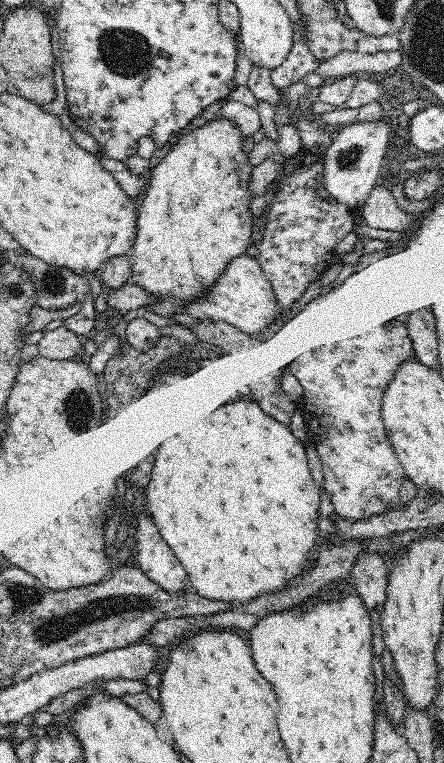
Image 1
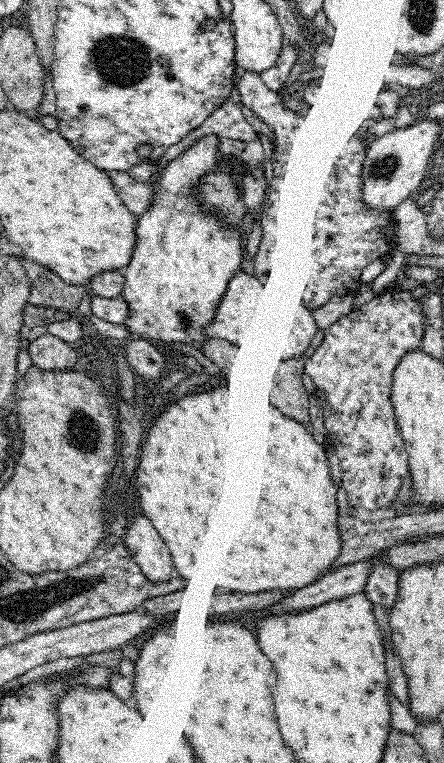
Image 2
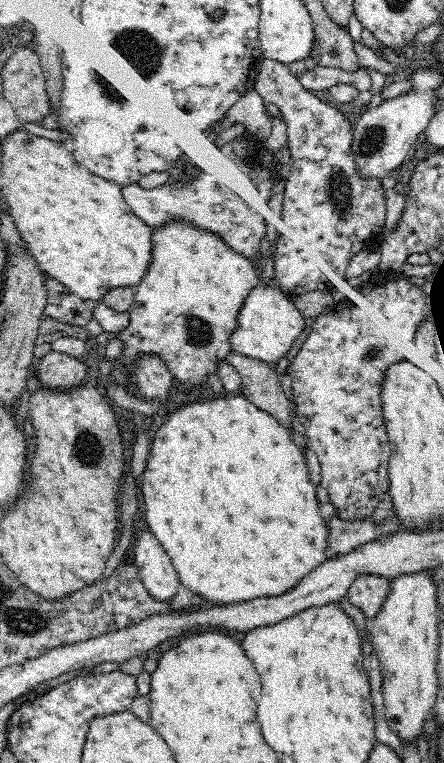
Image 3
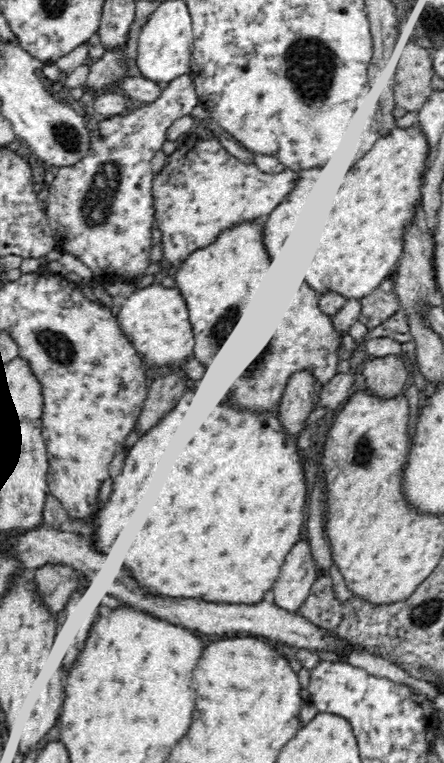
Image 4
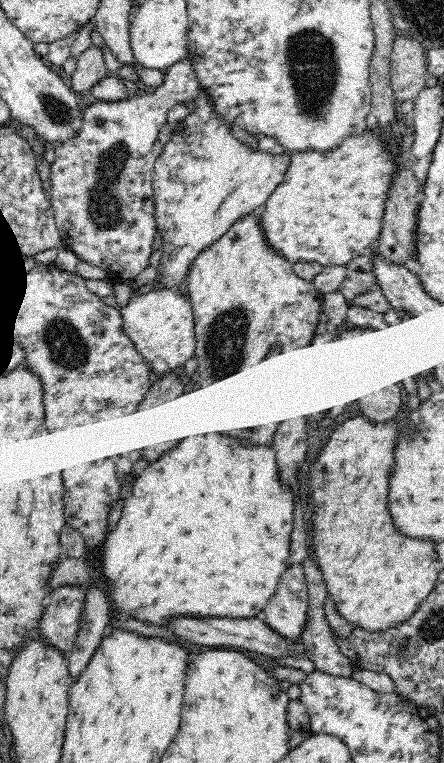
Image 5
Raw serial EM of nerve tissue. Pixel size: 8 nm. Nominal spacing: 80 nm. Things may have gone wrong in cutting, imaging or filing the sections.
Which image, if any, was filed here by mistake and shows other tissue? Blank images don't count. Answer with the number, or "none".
none

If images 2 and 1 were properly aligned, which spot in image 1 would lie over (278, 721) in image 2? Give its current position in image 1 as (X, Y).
(281, 742)

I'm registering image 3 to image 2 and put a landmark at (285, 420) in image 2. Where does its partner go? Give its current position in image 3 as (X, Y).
(260, 415)

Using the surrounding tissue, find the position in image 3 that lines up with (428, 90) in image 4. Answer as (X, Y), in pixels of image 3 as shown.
(9, 100)

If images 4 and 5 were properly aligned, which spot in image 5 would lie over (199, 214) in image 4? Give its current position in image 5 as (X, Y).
(204, 205)

